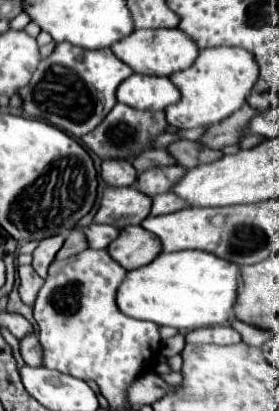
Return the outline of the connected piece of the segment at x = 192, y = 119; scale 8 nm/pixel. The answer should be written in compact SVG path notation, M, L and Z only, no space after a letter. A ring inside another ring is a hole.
M207 47L201 49L195 63L183 71L169 75L171 83L179 89L181 99L167 107L167 121L177 129L193 129L201 125L215 125L227 115L235 113L247 103L247 95L255 85L259 71L249 51L239 47Z

